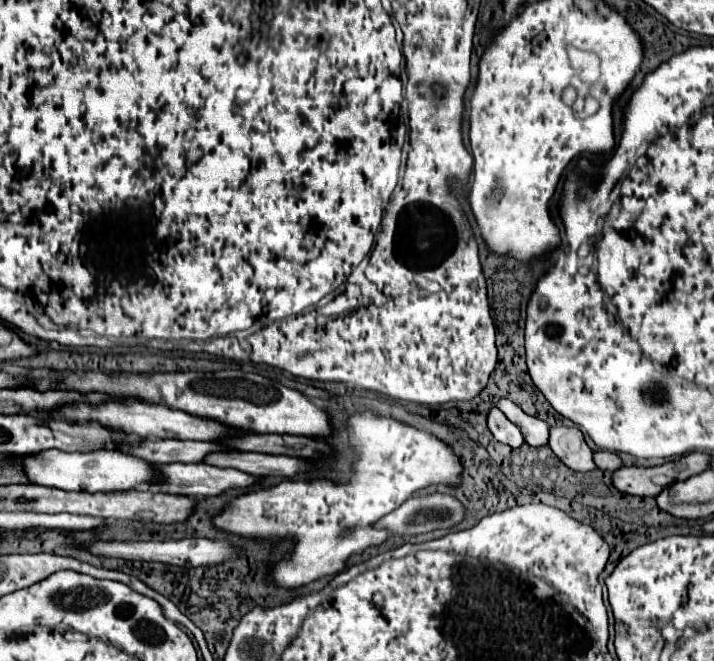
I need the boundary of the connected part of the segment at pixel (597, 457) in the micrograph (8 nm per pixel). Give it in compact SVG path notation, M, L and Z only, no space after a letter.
M594 451L594 463L598 469L606 469L606 471L616 471L618 467L622 467L618 455L610 451Z

